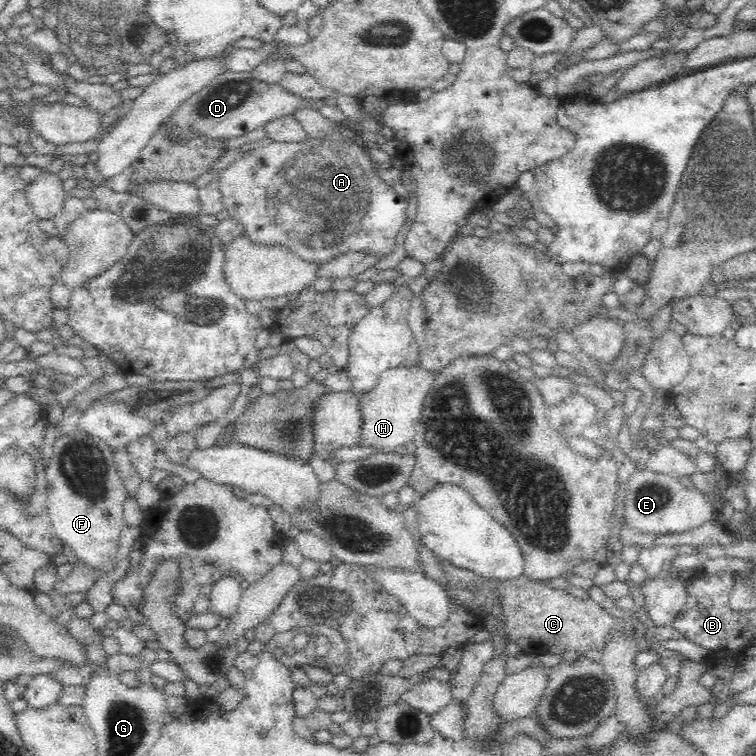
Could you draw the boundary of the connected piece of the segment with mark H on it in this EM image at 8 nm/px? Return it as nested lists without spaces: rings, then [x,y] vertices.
[[[419,365],[413,368],[390,368],[378,381],[378,384],[366,394],[360,394],[359,411],[362,415],[362,426],[359,428],[361,446],[382,453],[396,453],[400,447],[412,442],[422,414],[423,404],[432,388],[436,374],[422,369]]]

